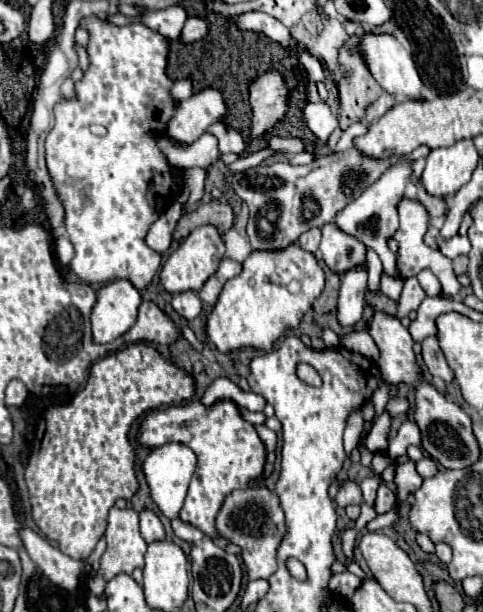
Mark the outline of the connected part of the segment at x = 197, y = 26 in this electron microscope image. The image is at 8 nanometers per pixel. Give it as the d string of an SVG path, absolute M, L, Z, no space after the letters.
M201 17L187 19L187 23L185 23L185 45L203 39L207 35L207 31L209 31L209 23L205 19L201 19Z

